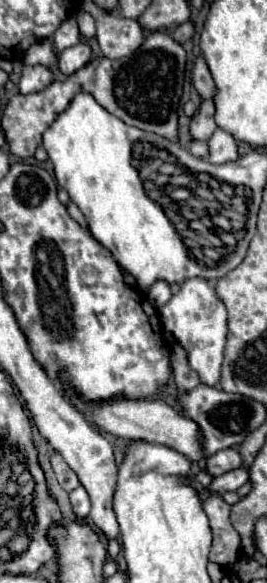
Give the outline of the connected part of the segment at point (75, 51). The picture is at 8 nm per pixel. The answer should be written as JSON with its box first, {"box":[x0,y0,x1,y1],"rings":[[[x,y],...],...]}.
{"box":[58,42,92,76],"rings":[[[78,42],[76,46],[66,48],[66,50],[60,54],[58,70],[60,70],[64,76],[70,76],[70,74],[74,74],[76,70],[80,70],[84,64],[88,64],[90,54],[92,54],[90,46],[88,46],[86,42]]]}

